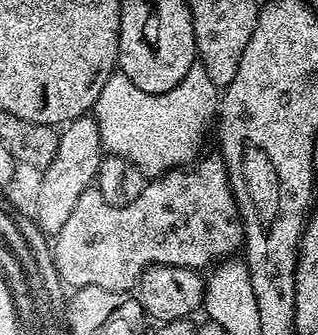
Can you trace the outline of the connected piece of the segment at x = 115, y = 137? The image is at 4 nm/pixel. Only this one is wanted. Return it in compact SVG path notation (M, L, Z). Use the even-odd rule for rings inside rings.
M196 63L189 67L185 79L181 79L173 91L164 93L146 93L125 74L112 73L97 99L93 116L99 124L102 148L110 156L125 159L144 175L158 175L168 169L186 166L196 156L195 136L207 112L210 109L212 112L216 105L217 86L209 75L205 75L205 67Z

